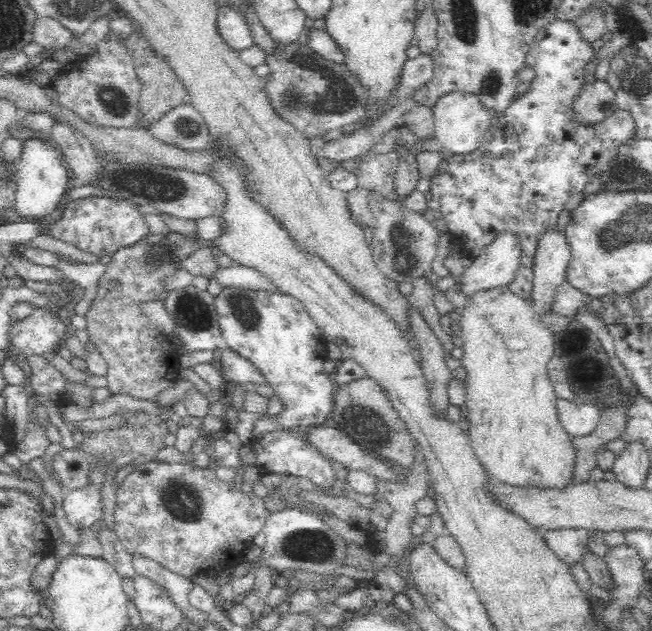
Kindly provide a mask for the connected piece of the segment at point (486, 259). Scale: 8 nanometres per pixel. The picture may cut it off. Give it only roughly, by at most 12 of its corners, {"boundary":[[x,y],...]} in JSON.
{"boundary":[[498,236],[456,278],[470,299],[508,286],[518,268],[519,244]]}

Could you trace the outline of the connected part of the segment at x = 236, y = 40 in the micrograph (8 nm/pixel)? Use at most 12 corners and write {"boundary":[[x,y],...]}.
{"boundary":[[236,9],[217,12],[218,31],[237,53],[254,45],[249,26]]}

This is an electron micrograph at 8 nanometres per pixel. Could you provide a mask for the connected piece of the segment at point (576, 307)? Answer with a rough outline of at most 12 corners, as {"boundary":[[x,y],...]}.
{"boundary":[[564,281],[547,312],[570,321],[585,312],[604,321],[604,301]]}

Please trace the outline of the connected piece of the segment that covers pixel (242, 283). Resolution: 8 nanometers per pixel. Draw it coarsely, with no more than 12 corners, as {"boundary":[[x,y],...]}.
{"boundary":[[232,263],[210,277],[222,288],[278,291],[266,276]]}

